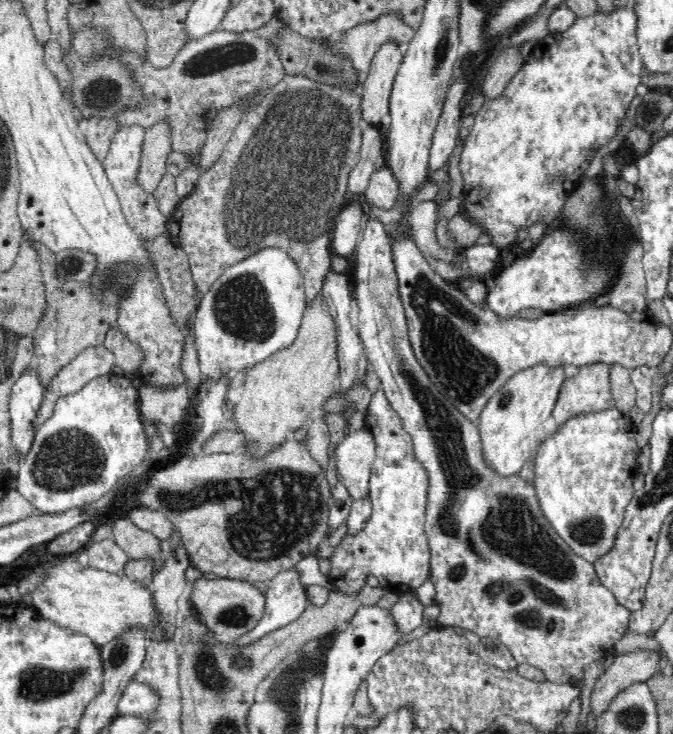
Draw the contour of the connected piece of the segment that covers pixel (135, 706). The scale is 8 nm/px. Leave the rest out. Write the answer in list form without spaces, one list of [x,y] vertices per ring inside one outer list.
[[[133,679],[122,692],[118,704],[119,715],[148,716],[160,707],[160,697],[150,686]]]

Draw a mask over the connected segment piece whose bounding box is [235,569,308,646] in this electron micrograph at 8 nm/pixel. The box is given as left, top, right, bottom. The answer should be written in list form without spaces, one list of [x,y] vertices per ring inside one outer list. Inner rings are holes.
[[[284,569],[267,582],[267,586],[265,613],[250,632],[235,641],[236,646],[248,646],[262,639],[268,632],[294,622],[307,609],[307,584],[302,583],[296,569]]]

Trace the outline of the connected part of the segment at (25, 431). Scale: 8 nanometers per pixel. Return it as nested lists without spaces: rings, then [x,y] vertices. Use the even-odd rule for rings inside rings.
[[[36,364],[26,368],[26,372],[22,372],[14,382],[10,394],[11,443],[18,449],[22,462],[35,442],[37,428],[32,425],[32,420],[36,418],[44,398],[44,386],[37,374]]]

